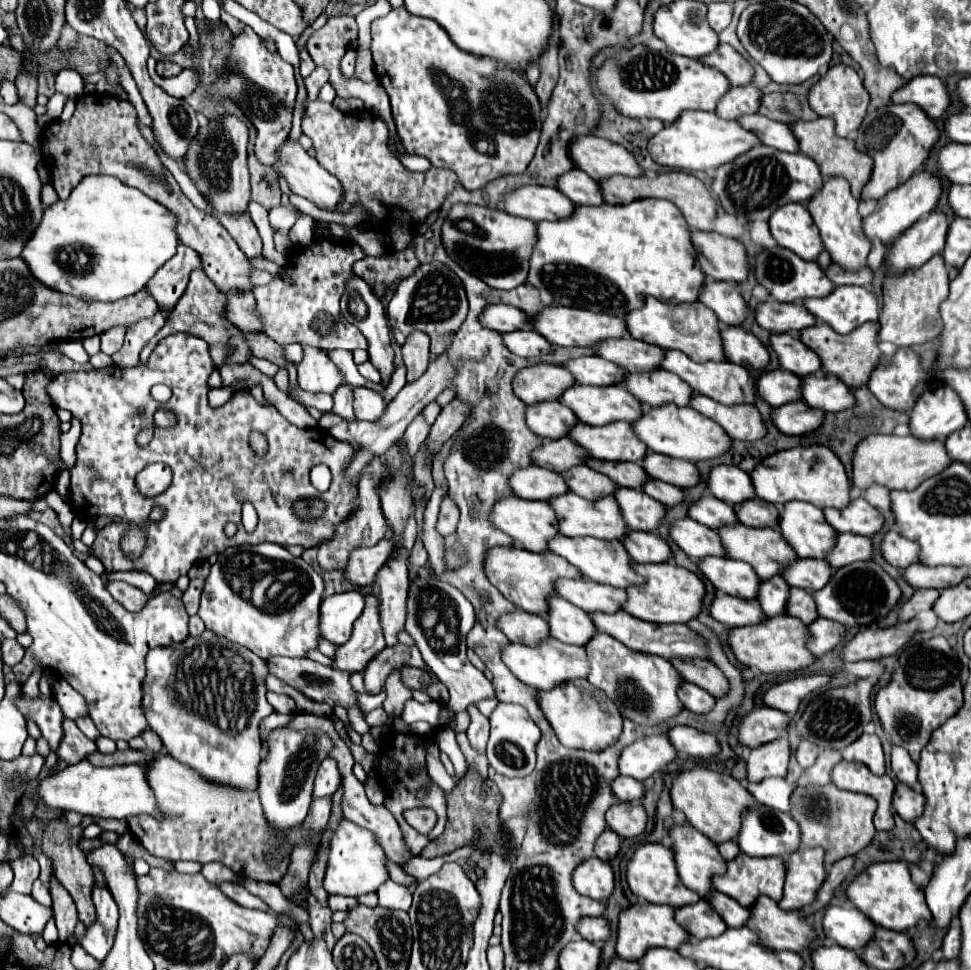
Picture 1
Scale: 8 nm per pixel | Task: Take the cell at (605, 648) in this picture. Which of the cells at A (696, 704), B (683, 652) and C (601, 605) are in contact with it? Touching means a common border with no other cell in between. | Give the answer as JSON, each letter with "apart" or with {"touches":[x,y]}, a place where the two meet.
{"A":{"touches":[679,697]},"B":{"touches":[633,649]},"C":"apart"}

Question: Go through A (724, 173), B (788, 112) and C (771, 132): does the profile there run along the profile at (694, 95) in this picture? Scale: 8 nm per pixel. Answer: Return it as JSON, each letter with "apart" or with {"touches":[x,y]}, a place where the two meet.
{"A":"apart","B":"apart","C":"apart"}

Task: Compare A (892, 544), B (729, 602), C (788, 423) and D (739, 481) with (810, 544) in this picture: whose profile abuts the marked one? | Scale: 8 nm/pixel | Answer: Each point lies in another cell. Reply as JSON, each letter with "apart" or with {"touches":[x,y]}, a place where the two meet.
{"A":"apart","B":"apart","C":"apart","D":"apart"}

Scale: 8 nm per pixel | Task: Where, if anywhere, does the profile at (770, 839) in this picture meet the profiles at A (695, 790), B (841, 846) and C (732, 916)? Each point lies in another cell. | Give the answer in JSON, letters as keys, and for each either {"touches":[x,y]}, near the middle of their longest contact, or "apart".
{"A":{"touches":[742,818]},"B":{"touches":[798,827]},"C":"apart"}

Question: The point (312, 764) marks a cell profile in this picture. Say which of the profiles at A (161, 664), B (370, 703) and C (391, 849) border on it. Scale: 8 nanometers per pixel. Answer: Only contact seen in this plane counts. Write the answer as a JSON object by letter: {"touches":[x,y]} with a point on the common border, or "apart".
{"A":{"touches":[257,768]},"B":"apart","C":{"touches":[316,728]}}

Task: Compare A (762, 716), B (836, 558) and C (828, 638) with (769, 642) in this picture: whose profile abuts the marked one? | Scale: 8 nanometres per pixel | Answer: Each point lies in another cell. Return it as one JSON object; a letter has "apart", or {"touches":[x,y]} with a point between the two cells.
{"A":"apart","B":"apart","C":{"touches":[808,642]}}

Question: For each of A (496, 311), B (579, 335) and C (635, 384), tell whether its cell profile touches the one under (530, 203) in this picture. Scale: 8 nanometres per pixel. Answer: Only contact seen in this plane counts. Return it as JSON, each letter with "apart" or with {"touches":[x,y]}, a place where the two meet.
{"A":"apart","B":"apart","C":"apart"}

